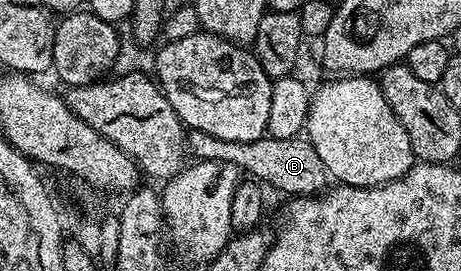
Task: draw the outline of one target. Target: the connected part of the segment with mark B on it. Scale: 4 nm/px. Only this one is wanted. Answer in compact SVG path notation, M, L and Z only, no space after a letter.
M193 130L188 136L188 152L195 161L215 160L228 162L236 166L239 173L253 178L263 185L271 184L287 197L316 196L328 184L328 173L324 162L320 162L320 154L316 154L310 141L293 136L292 138L272 138L264 135L252 142L224 142L222 138L212 138L212 134L204 134L204 130Z

